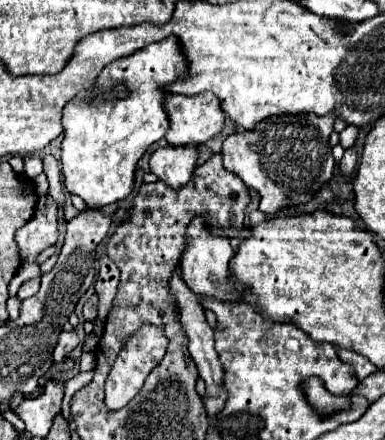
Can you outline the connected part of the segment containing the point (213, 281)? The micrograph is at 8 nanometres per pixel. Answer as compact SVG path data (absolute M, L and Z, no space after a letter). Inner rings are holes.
M201 217L193 219L187 229L187 241L181 257L181 267L183 267L183 279L189 285L191 291L215 297L219 301L235 301L239 291L243 289L241 283L229 279L229 261L233 257L233 247L229 239L223 239L209 227Z

